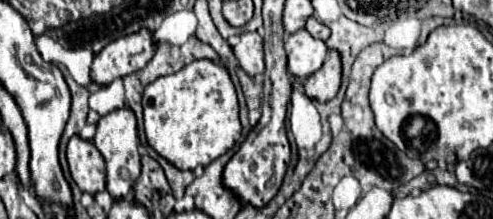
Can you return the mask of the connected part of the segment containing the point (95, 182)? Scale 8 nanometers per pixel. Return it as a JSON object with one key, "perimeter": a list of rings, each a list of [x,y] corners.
{"perimeter":[[[73,136],[67,144],[67,162],[81,192],[97,194],[105,190],[105,160],[101,160],[101,152],[93,148],[93,142]]]}

